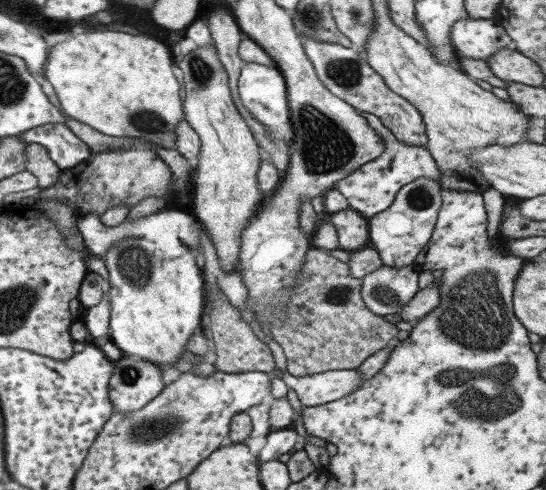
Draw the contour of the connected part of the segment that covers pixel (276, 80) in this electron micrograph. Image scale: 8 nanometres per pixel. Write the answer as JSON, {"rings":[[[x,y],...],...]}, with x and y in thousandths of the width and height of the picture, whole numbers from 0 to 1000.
{"rings":[[[473,127],[449,129],[438,163],[438,196],[447,220],[465,237],[465,243],[489,257],[491,267],[505,284],[533,290],[533,282],[540,282],[526,167],[507,135]]]}

